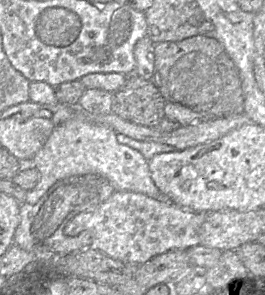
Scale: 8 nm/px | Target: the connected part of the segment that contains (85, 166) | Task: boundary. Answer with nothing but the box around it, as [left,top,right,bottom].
[25,113,167,204]

